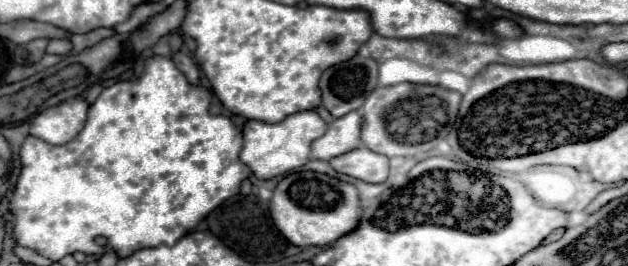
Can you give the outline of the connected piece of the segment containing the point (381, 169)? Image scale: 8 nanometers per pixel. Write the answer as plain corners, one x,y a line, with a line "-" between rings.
367,147
353,149
345,155
333,157
329,163
335,171
351,175
367,183
381,183
389,175
389,159
379,153
373,153

